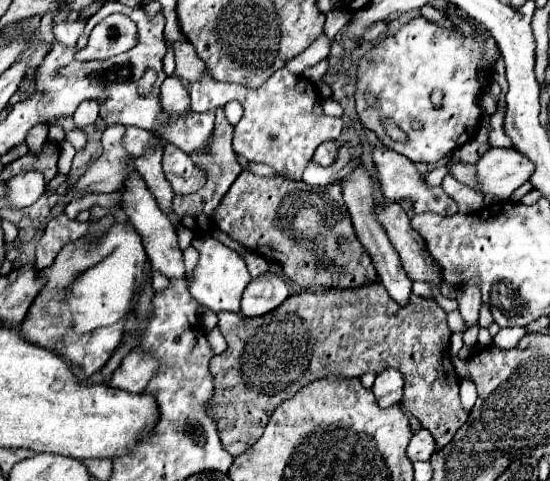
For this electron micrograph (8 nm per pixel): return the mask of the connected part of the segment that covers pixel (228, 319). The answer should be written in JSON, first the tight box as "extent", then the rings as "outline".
{"extent":[207,282,467,456],"outline":[[[377,282],[353,290],[327,288],[317,292],[299,292],[289,296],[277,310],[253,320],[243,320],[233,312],[219,312],[217,316],[217,326],[227,340],[227,350],[211,360],[215,396],[209,402],[207,410],[219,424],[223,448],[233,456],[243,454],[263,436],[263,430],[273,410],[281,402],[291,398],[297,390],[301,390],[315,378],[325,378],[331,374],[345,378],[361,378],[365,372],[379,374],[385,368],[397,368],[405,378],[401,406],[411,412],[425,430],[433,434],[437,450],[441,450],[467,420],[467,412],[459,402],[457,372],[453,384],[453,364],[447,350],[451,336],[451,330],[447,326],[447,314],[431,298],[411,294],[409,304],[405,308],[399,308],[387,294],[387,290]]]}

